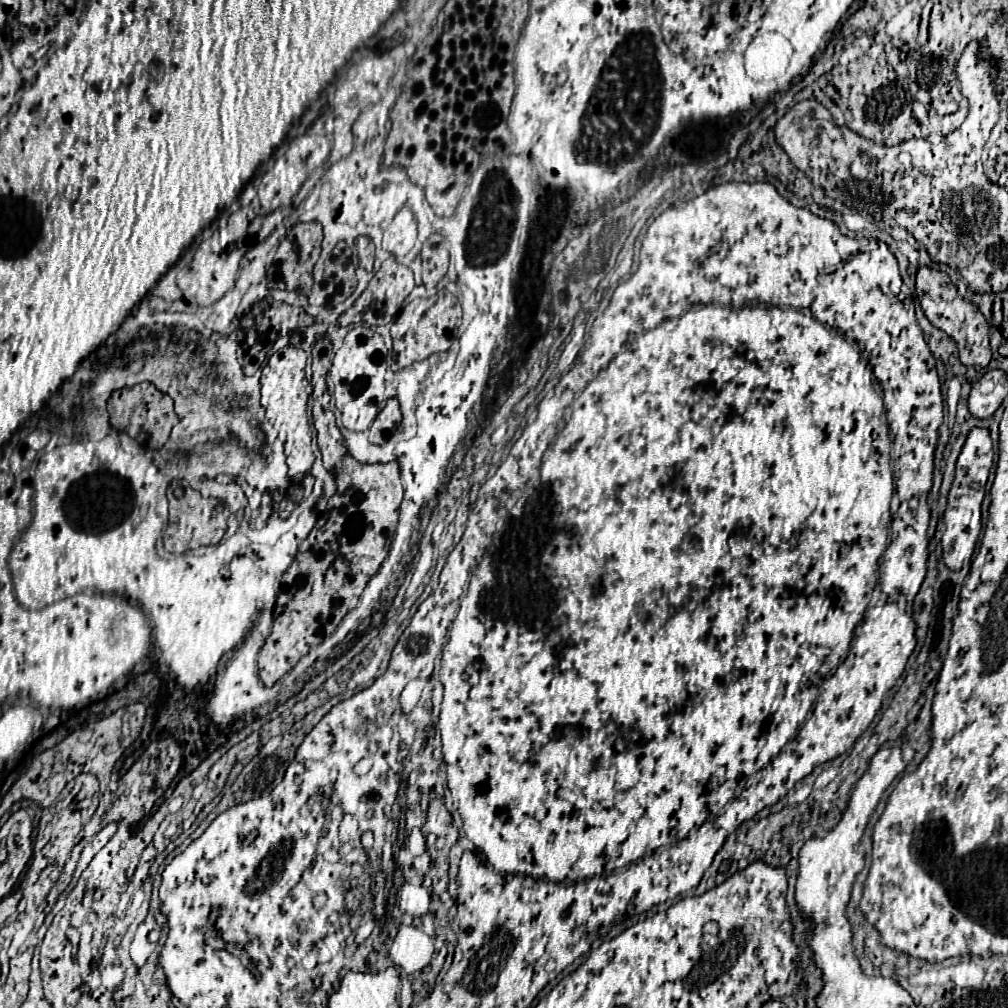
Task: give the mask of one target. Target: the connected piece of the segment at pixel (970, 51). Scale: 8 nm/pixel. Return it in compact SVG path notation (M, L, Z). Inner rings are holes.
M970 43L966 47L966 51L962 53L960 61L958 61L958 67L956 67L956 75L958 75L958 83L960 83L960 91L962 95L970 101L970 111L968 111L968 117L966 121L958 127L962 133L966 133L970 141L966 141L966 157L972 157L972 159L980 159L980 153L984 149L984 143L990 135L990 129L996 125L998 117L1000 117L1000 103L994 95L994 77L992 77L992 71L990 71L990 63L986 61L976 61L978 57L978 43Z

